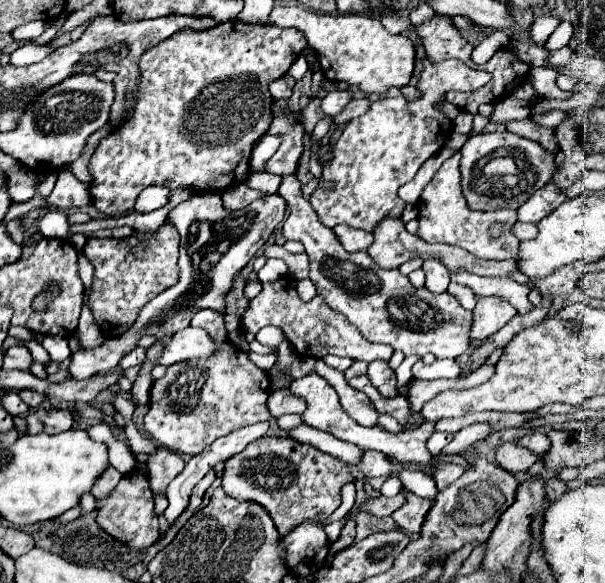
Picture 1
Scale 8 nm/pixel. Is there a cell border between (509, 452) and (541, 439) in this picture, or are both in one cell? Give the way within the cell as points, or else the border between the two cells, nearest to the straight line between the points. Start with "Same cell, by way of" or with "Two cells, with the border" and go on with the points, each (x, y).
Two cells, with the border (518, 443), (521, 446), (528, 448), (530, 452), (534, 452), (535, 454), (546, 453)

